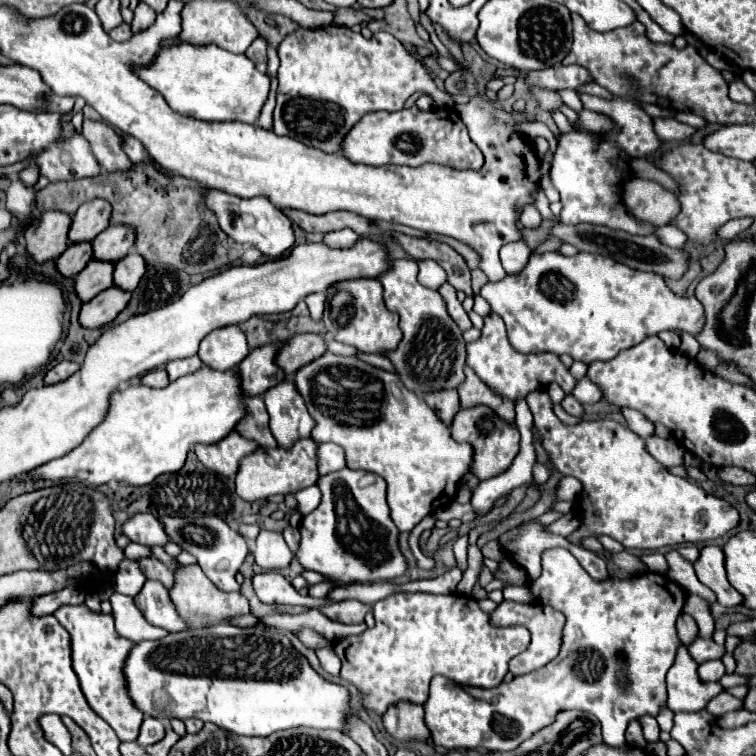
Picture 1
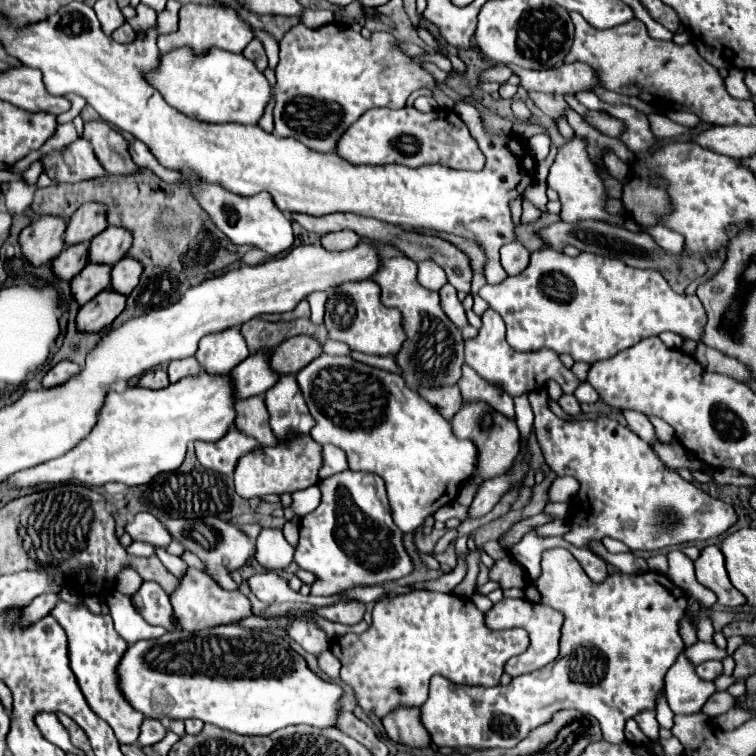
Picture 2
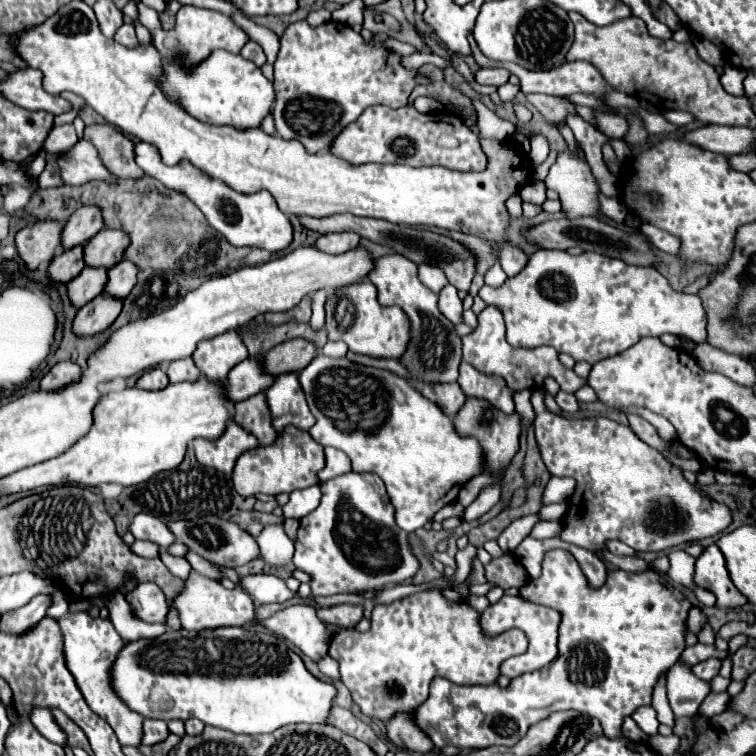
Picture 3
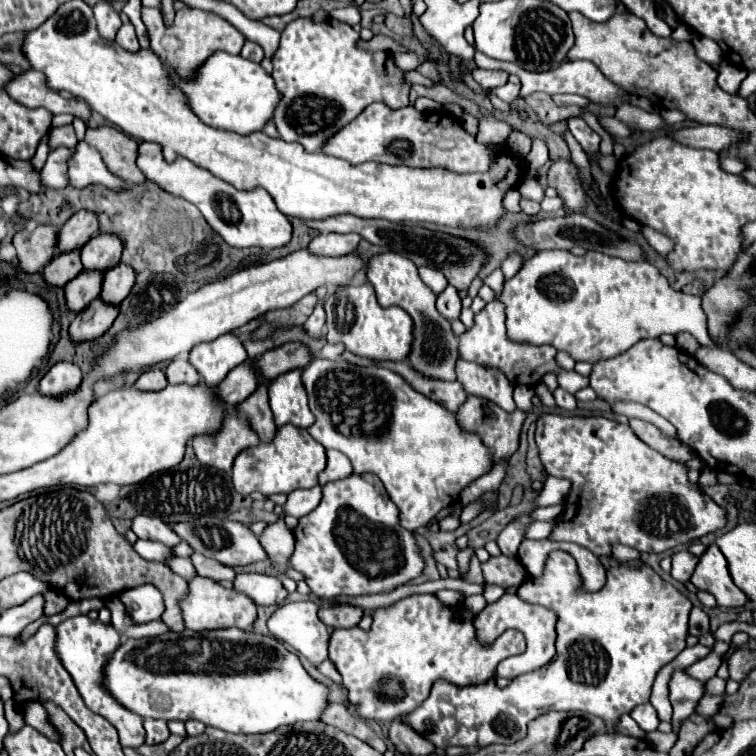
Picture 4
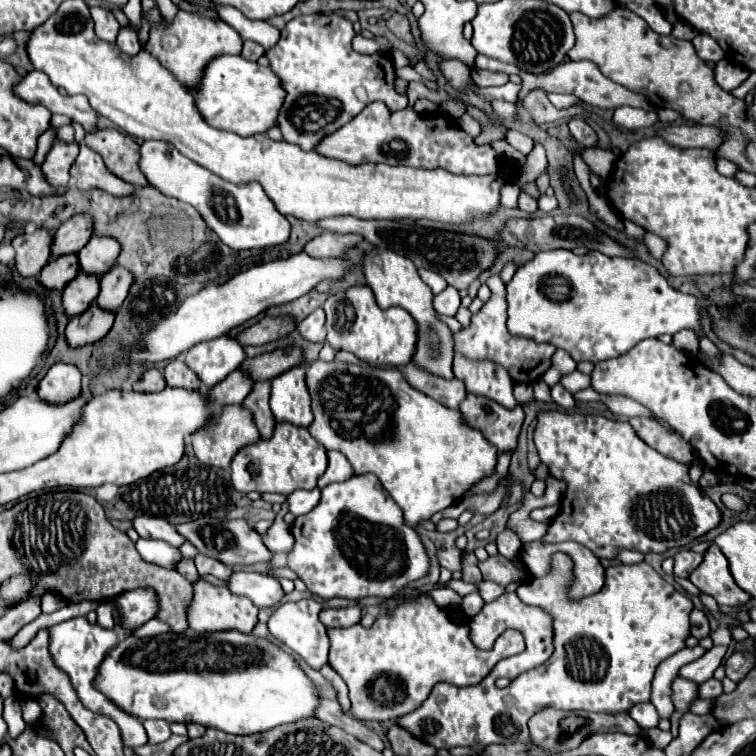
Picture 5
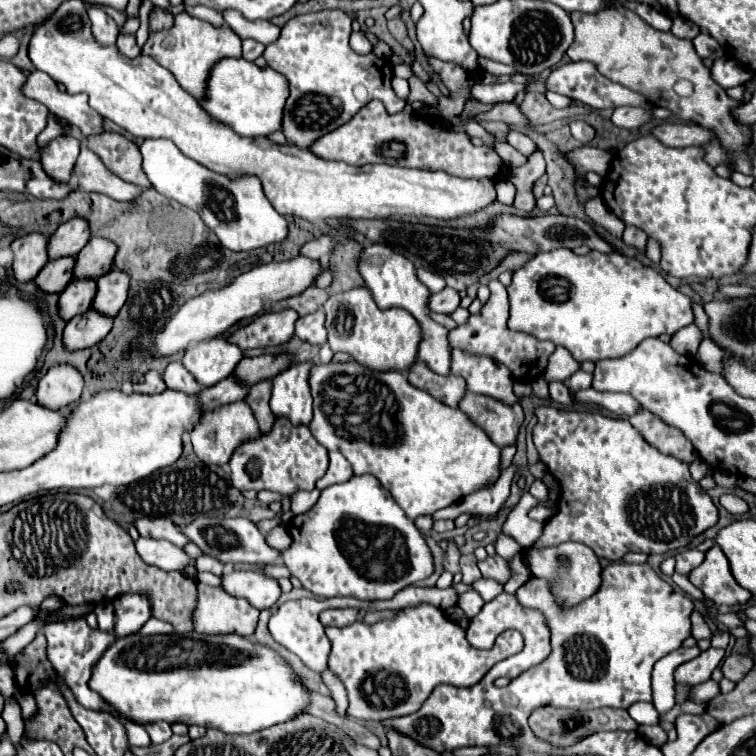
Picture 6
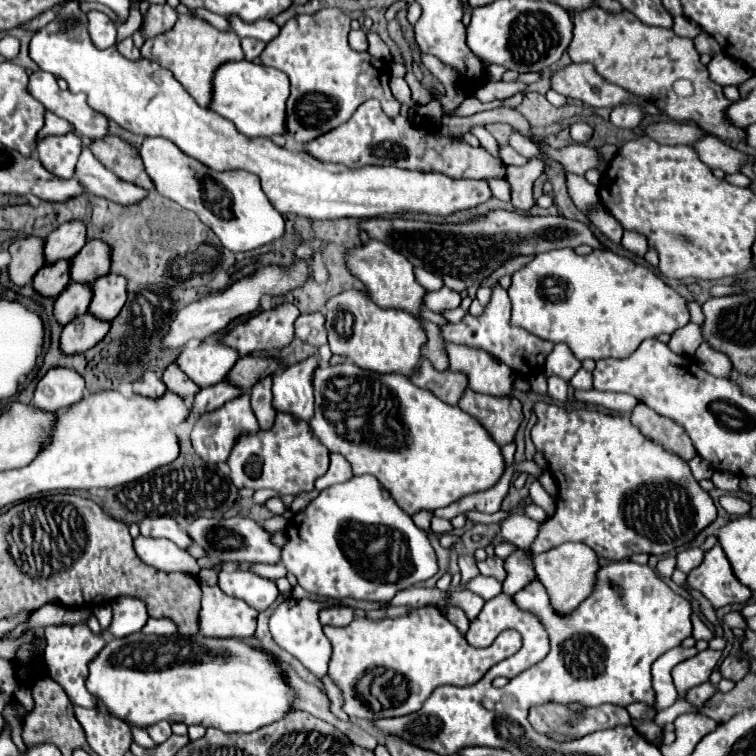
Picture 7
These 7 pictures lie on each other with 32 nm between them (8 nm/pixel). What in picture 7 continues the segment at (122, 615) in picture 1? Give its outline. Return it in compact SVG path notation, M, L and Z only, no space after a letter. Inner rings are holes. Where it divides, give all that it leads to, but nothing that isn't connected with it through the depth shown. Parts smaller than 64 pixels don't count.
M150 618L142 630L148 634L160 634L160 636L178 634L178 628L174 628L174 622L170 622L168 618Z

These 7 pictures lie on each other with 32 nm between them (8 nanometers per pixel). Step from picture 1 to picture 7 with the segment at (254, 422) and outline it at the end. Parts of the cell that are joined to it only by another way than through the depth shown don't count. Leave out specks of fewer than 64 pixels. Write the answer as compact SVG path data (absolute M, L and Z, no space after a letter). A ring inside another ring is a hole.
M272 376L262 378L258 384L254 384L250 392L252 392L250 404L260 422L260 428L268 430L274 424L274 416L276 416L276 408L272 404Z

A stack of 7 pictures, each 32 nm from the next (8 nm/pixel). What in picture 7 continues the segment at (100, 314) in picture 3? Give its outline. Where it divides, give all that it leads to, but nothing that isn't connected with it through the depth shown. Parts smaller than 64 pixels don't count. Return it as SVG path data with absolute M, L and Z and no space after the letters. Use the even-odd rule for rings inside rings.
M84 314L64 326L60 336L60 352L64 356L86 352L106 336L108 328L110 322L102 322L90 314Z

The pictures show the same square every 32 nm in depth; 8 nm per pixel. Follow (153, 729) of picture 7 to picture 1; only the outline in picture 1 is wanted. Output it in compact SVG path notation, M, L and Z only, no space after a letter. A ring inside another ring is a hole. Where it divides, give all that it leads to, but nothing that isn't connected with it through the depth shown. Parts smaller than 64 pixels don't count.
M144 718L142 728L140 728L140 736L138 736L138 744L140 746L150 746L156 744L164 738L164 724L158 718Z

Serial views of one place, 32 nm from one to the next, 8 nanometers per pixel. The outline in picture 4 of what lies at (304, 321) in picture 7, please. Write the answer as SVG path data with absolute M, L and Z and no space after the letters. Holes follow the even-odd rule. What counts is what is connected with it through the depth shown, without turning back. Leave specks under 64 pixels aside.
M322 302L314 308L312 316L302 324L304 332L310 336L310 338L324 338L324 308L322 308Z

